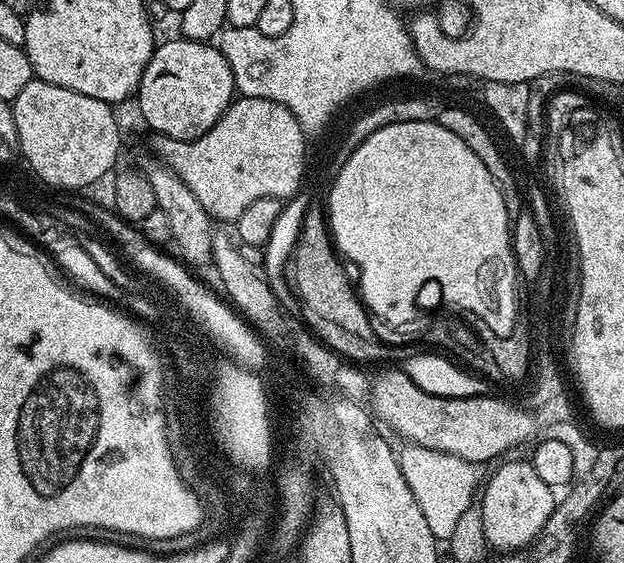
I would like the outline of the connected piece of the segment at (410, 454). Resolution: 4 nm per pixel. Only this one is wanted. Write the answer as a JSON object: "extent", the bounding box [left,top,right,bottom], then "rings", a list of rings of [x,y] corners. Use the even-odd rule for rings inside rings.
{"extent":[398,443,480,540],"rings":[[[407,443],[402,448],[398,459],[403,475],[406,478],[428,478],[428,504],[434,510],[434,524],[430,524],[430,530],[438,540],[448,540],[463,513],[475,501],[480,486],[479,467],[464,458],[442,453],[441,450],[422,448],[416,443]]]}

